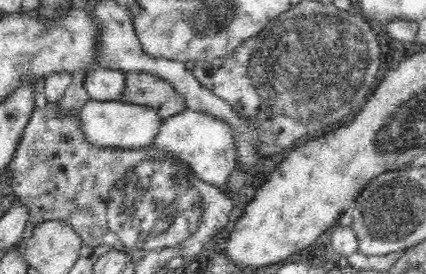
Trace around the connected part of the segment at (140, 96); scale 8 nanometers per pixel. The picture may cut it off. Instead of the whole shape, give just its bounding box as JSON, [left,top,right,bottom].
[118,72,187,119]

